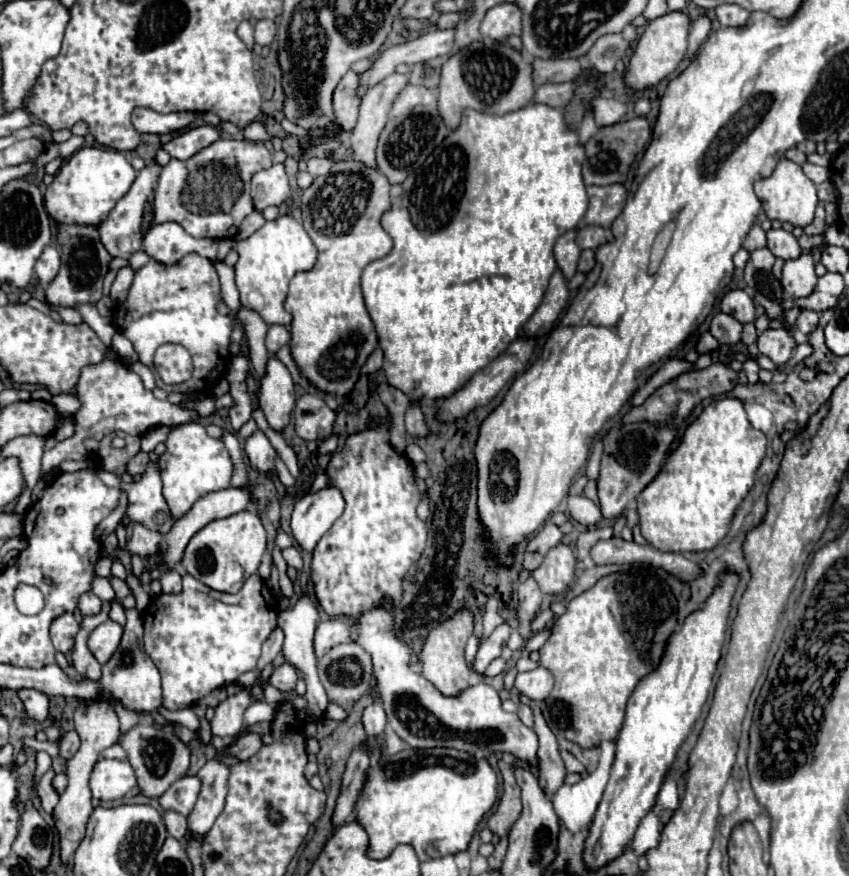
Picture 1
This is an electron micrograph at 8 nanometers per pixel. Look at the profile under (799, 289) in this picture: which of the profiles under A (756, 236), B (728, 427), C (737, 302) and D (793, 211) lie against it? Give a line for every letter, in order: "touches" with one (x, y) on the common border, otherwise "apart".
A: apart
B: apart
C: apart
D: apart

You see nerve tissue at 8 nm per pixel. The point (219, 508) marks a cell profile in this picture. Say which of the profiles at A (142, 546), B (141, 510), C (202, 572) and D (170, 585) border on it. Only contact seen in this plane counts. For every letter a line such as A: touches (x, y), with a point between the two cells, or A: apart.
A: touches (156, 548)
B: touches (169, 528)
C: touches (205, 525)
D: touches (167, 571)

